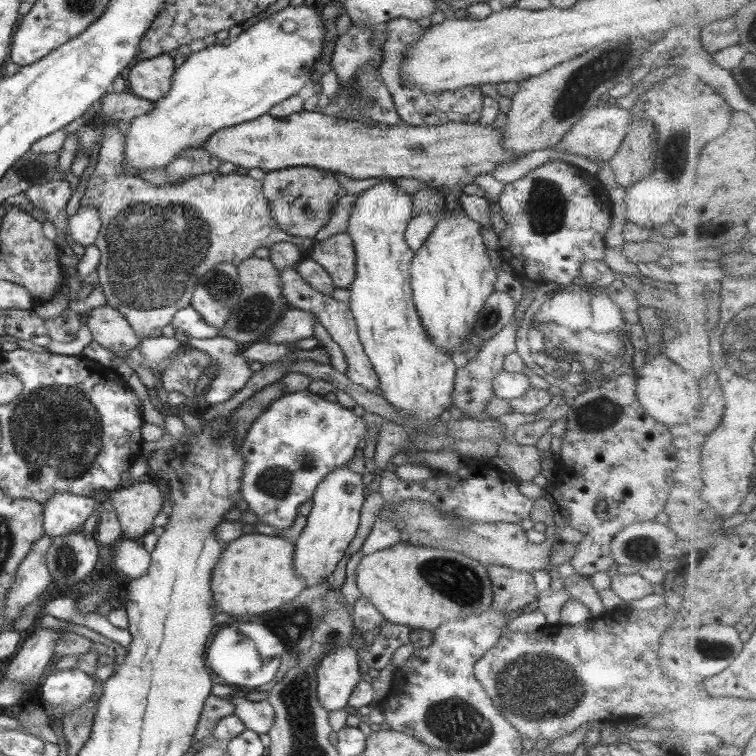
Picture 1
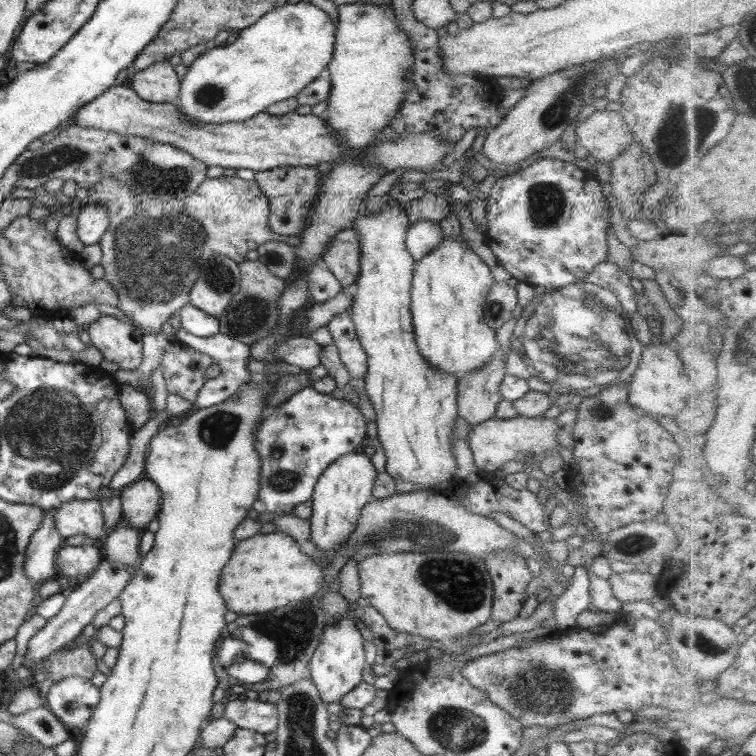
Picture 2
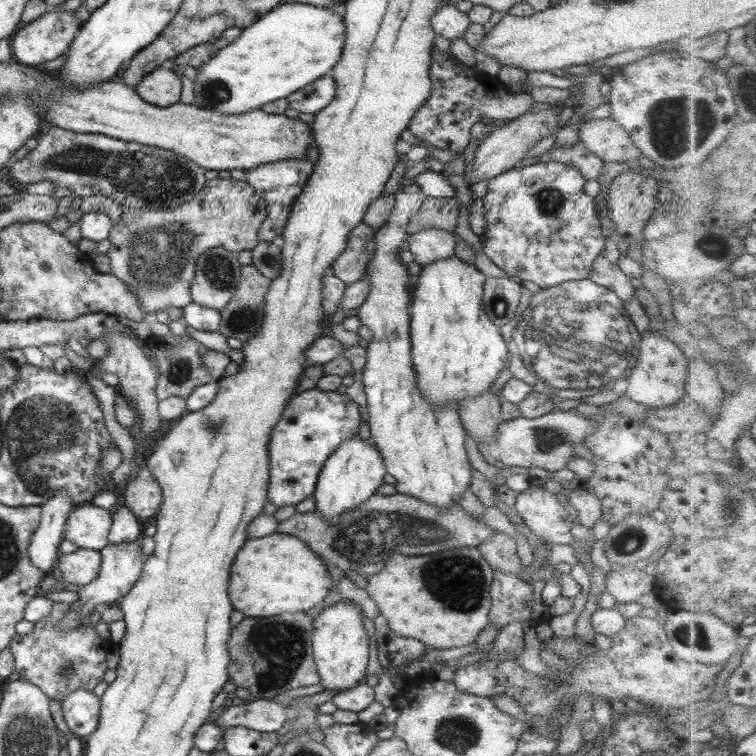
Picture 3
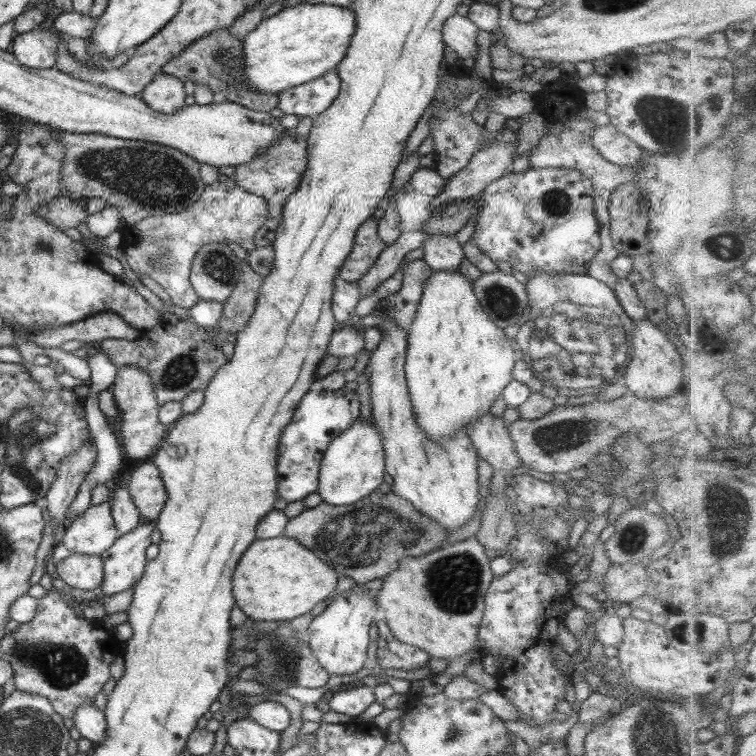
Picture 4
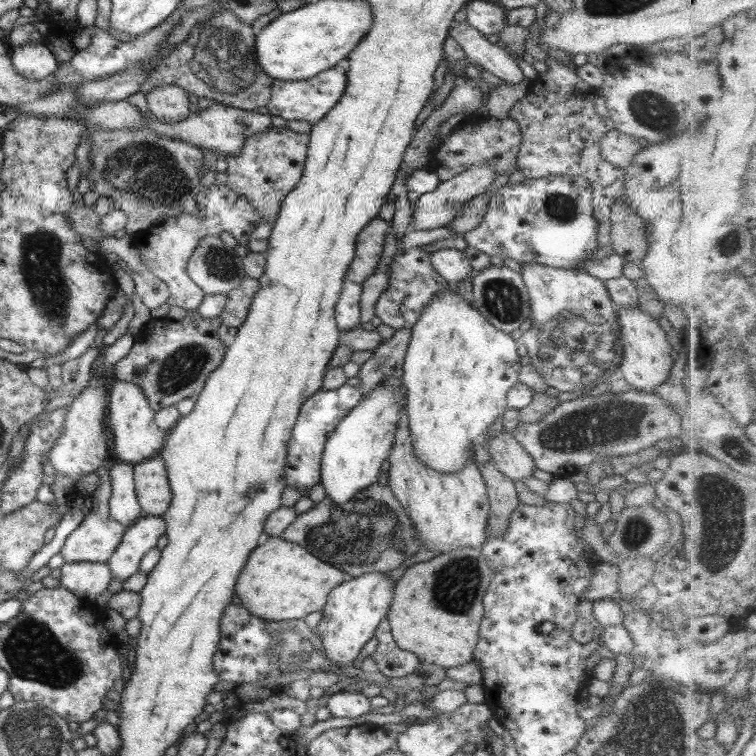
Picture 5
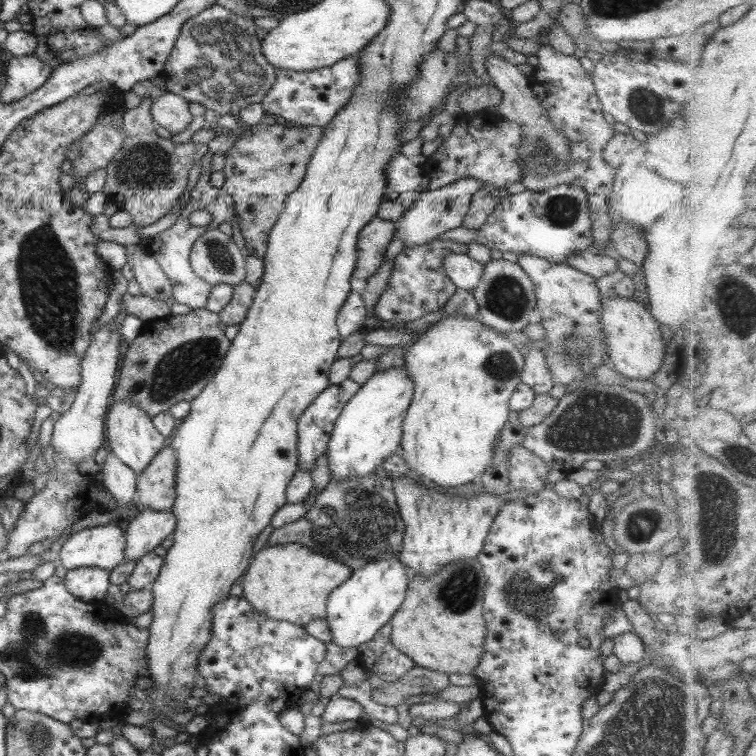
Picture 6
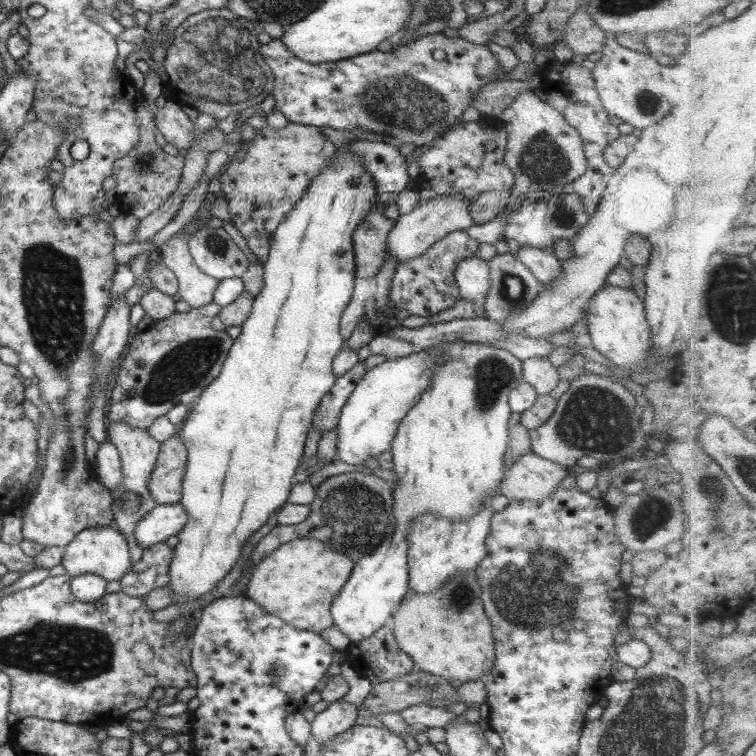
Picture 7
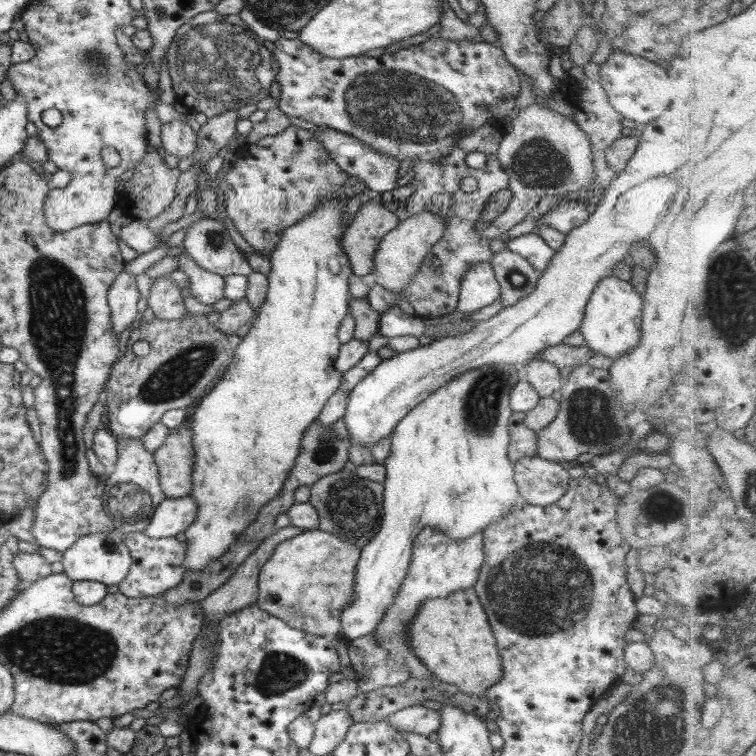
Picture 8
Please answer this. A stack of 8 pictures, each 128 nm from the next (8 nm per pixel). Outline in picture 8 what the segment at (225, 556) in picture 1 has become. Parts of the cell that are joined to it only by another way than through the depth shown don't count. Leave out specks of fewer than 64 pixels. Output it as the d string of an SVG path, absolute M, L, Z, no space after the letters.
M299 530L279 546L259 569L255 605L287 626L306 634L332 638L340 631L339 614L353 600L359 550L322 530Z

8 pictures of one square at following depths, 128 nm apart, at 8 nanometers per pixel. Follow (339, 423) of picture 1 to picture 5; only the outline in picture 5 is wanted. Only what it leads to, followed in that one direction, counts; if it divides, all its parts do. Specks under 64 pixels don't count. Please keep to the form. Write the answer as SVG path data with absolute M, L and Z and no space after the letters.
M343 383L335 390L315 391L313 395L305 399L291 429L290 439L287 441L287 455L285 455L285 469L283 469L286 486L307 493L311 486L320 481L324 442L341 418L345 417L360 402L361 398L361 390L358 385L350 386Z

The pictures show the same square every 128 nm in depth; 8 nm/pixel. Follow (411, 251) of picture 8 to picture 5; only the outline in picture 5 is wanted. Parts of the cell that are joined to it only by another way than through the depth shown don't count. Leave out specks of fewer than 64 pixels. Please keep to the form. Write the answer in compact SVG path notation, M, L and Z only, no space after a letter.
M477 162L469 166L464 172L453 176L453 178L441 181L435 190L418 196L413 204L413 230L436 229L437 227L446 227L451 223L451 219L455 217L465 202L471 198L485 193L493 184L493 179L496 178L496 172L490 164Z

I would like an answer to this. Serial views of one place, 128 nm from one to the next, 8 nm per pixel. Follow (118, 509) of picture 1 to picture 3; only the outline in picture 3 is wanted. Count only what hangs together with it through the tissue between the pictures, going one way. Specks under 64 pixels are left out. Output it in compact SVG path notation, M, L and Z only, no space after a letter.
M147 468L138 469L125 486L123 502L133 516L151 521L162 501L161 488Z

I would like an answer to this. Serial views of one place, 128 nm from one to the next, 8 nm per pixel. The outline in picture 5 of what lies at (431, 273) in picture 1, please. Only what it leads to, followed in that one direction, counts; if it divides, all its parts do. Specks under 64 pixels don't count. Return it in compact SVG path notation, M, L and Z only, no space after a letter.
M452 285L427 303L410 330L400 381L406 391L405 410L413 455L433 471L455 473L474 456L473 444L484 438L487 427L508 408L507 391L518 382L524 361L521 348L509 334L489 324Z

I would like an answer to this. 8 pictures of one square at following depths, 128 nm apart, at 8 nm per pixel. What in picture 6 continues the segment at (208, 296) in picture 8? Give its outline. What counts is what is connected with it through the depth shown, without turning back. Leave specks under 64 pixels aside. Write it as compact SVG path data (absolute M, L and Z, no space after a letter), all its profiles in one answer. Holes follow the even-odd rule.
M206 161L201 164L201 173L196 182L196 186L189 193L188 202L184 205L184 208L181 210L177 219L175 219L175 222L173 222L173 225L157 233L154 237L147 239L144 252L157 262L157 265L165 274L165 277L169 279L169 284L171 284L172 288L171 296L173 296L173 302L186 304L191 309L203 309L212 287L197 278L191 271L189 265L191 246L202 232L213 228L217 229L217 226L219 226L221 222L230 221L231 218L235 216L235 213L234 205L229 194L226 194L221 188L213 188L213 186L210 186L209 166ZM200 209L207 211L211 215L211 221L206 226L198 228L189 223L188 216L193 211Z

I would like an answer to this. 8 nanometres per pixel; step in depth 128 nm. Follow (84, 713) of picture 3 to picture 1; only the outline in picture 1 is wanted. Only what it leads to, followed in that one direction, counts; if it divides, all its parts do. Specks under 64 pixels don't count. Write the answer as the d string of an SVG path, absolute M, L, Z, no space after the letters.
M50 667L40 684L40 703L47 708L59 707L62 714L85 703L93 695L94 680L76 667L58 672Z

